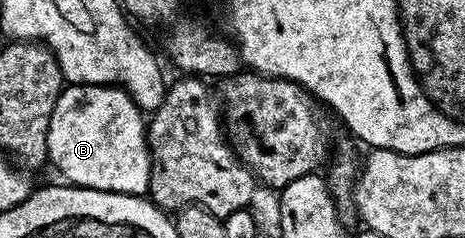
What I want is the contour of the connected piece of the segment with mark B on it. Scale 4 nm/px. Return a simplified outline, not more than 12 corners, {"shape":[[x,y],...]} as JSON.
{"shape":[[117,86],[55,102],[48,163],[79,188],[148,193],[142,137],[111,115]]}

